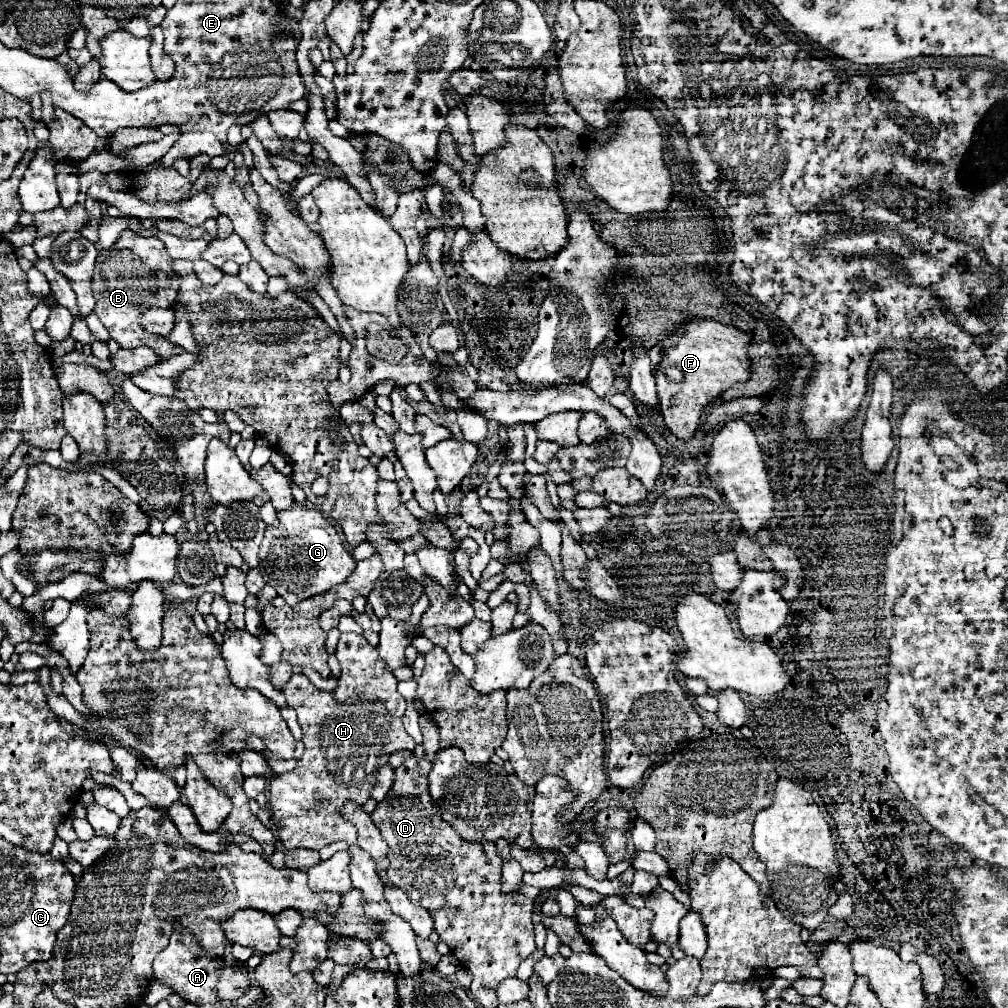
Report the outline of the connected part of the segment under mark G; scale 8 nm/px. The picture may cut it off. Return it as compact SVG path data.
M296 503L286 512L278 512L278 518L280 526L268 526L264 532L258 552L258 568L264 580L276 588L288 606L294 606L314 594L328 592L354 572L356 560L346 550L340 534L320 511Z

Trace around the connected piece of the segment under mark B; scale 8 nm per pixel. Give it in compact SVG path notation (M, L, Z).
M124 232L122 238L110 246L108 250L102 250L96 260L96 272L92 278L92 292L96 298L94 314L100 318L104 328L110 332L110 338L120 344L120 348L136 348L136 346L148 346L152 348L160 360L168 360L182 352L184 348L178 344L168 342L164 336L150 334L140 326L140 318L150 308L172 308L178 288L180 288L180 276L176 272L160 272L138 276L138 274L122 274L122 266L132 268L146 268L146 266L172 266L172 258L166 252L166 246L158 238L144 238L136 232Z

